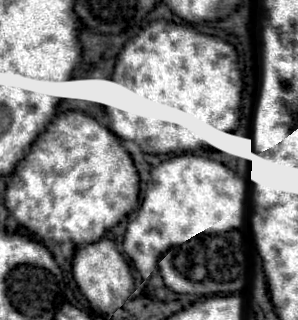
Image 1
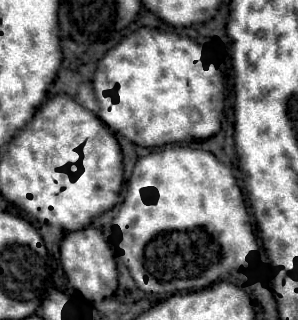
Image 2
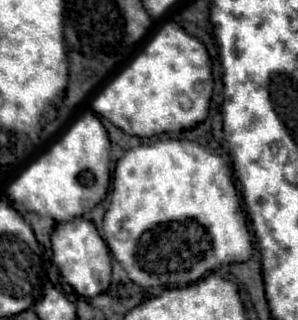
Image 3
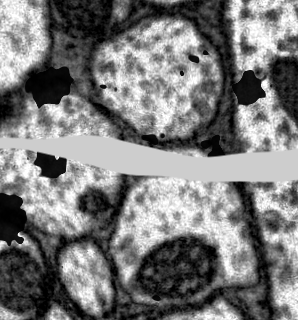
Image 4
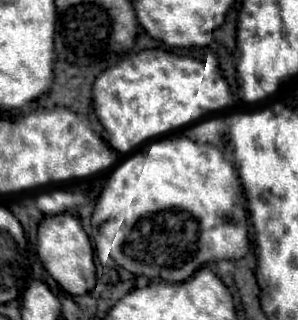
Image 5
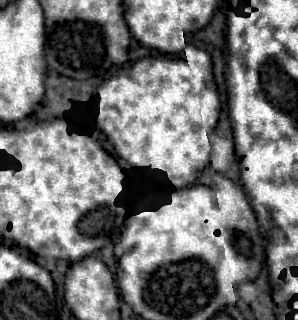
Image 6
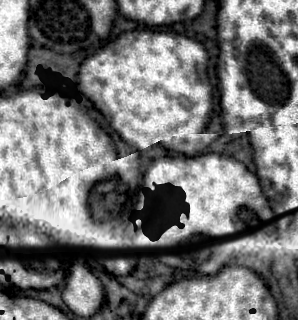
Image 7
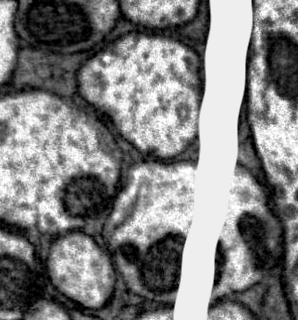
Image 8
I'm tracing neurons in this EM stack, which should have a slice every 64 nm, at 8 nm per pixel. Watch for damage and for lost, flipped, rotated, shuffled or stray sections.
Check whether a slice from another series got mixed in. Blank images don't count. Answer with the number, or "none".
none

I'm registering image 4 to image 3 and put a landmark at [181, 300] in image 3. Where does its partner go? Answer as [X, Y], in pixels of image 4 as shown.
[188, 319]

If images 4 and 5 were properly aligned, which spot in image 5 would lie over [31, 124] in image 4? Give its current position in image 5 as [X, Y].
[35, 149]

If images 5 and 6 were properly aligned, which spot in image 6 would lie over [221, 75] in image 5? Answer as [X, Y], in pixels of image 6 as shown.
[211, 74]

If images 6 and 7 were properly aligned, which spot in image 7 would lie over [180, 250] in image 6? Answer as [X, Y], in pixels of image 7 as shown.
[193, 225]

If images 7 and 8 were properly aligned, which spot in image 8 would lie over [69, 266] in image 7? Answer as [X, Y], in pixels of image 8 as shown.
[36, 302]

